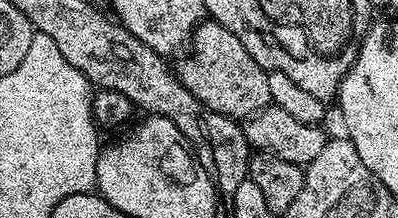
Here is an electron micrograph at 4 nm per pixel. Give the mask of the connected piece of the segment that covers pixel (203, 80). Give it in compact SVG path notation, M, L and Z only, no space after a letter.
M204 19L192 30L191 45L192 50L185 55L184 62L181 63L180 69L178 68L178 76L186 87L186 91L190 91L190 95L194 95L206 107L210 107L210 111L218 111L233 119L247 119L258 110L272 104L268 70L263 69L258 63L254 63L254 55L250 55L250 51L246 51L246 47L242 47L242 39L238 39L238 35L234 35L234 31L222 27L222 23Z

